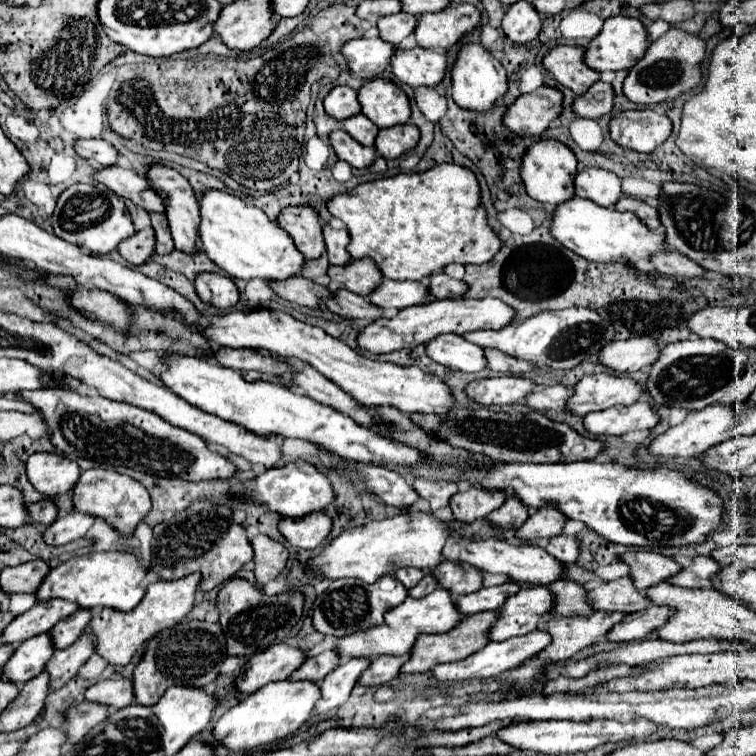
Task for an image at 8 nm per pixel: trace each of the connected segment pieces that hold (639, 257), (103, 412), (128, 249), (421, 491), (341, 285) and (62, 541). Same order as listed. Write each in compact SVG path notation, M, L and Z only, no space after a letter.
M574 197L554 209L550 233L566 249L596 263L622 263L634 270L648 268L652 255L668 251L664 235L650 231L634 213L620 213L614 207L600 207L582 197Z
M46 387L24 391L22 399L38 407L40 417L48 425L52 445L64 455L76 455L98 461L100 465L130 467L158 477L180 477L188 481L230 479L234 465L220 453L208 449L208 443L184 429L178 429L152 411L116 403L106 397L88 397L64 387Z
M146 227L142 231L138 231L136 235L132 235L130 239L124 239L118 245L120 255L130 261L132 265L142 265L146 259L152 257L154 253L154 243L156 243L156 235L152 227Z
M416 479L414 481L414 491L420 495L420 499L426 499L430 503L432 511L438 511L448 505L450 497L458 491L456 483L442 483L442 481L426 481L426 479Z
M372 259L352 261L348 265L332 265L328 271L330 285L328 289L336 293L338 289L348 289L356 295L370 295L382 283L382 271L378 271Z
M78 511L62 515L52 525L46 527L46 531L42 533L42 539L48 545L66 545L74 539L84 537L94 521L96 521L94 517L78 513Z

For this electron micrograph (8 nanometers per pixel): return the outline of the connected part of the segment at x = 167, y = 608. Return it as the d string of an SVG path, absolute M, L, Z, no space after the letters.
M200 573L186 575L178 581L156 581L148 585L146 595L138 603L138 607L134 607L134 611L128 613L120 613L114 609L94 611L88 623L88 631L94 635L96 653L104 657L110 665L128 665L132 655L144 641L152 639L162 629L174 627L186 617L186 613L194 607L194 593L198 589L198 583L200 583Z

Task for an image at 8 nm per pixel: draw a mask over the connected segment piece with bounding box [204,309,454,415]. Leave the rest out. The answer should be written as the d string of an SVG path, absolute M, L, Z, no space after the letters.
M254 309L254 311L234 311L222 317L214 317L212 325L204 331L206 339L214 341L220 347L252 347L264 349L280 357L296 357L310 363L332 383L342 387L352 399L368 407L390 405L400 409L402 413L436 413L442 415L454 407L454 399L450 389L436 377L426 375L418 367L398 367L394 363L372 361L356 351L352 351L346 343L336 337L326 335L320 327L308 325L304 321L294 319L284 311L274 309Z

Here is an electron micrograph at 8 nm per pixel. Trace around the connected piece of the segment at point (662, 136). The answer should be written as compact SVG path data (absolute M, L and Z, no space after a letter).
M652 109L622 111L610 121L610 137L640 153L652 153L672 133L672 121Z

